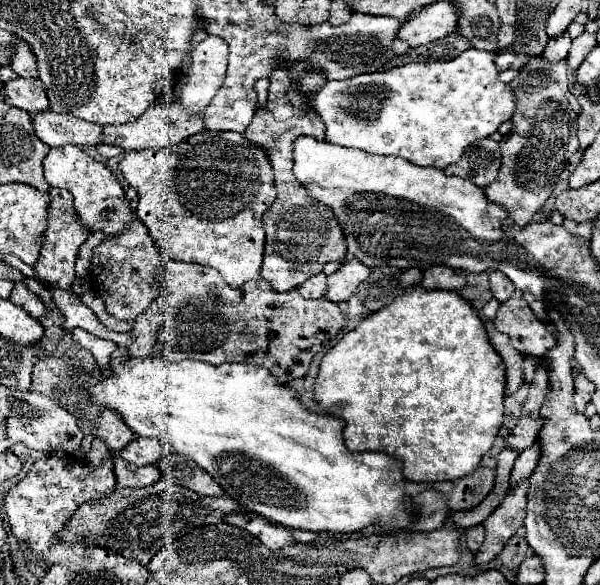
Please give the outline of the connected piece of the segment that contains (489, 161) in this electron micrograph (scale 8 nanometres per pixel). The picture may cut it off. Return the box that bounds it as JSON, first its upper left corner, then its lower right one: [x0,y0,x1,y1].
[443,138,501,188]

